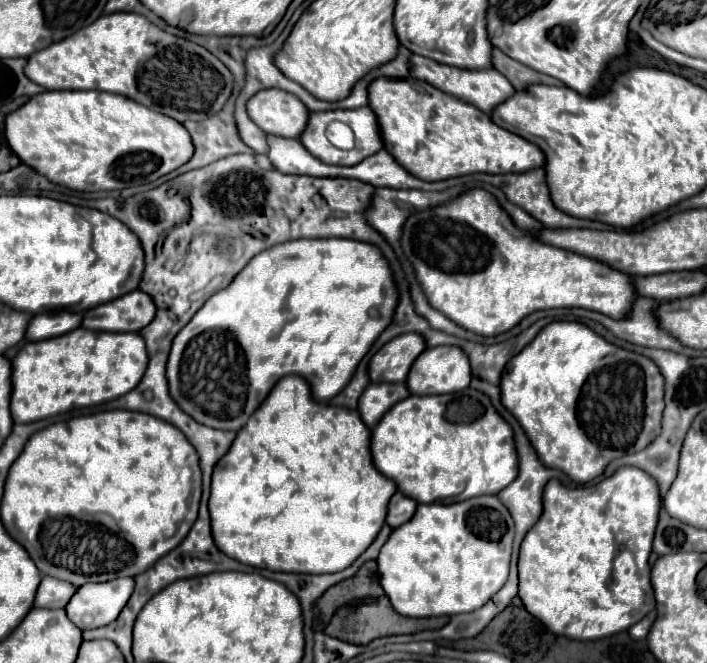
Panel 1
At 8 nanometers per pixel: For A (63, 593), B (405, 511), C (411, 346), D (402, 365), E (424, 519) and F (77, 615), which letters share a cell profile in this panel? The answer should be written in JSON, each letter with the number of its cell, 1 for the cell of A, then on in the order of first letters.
{"A":1,"B":2,"C":3,"D":3,"E":4,"F":5}

